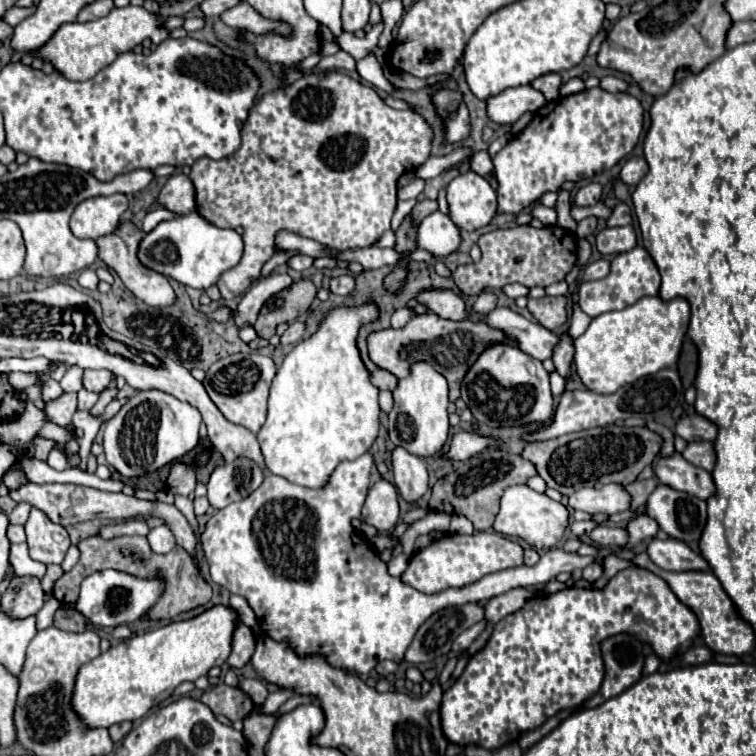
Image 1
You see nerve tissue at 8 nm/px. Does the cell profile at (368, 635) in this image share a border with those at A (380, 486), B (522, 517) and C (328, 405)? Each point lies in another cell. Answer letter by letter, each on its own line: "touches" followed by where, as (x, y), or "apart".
A: touches (364, 502)
B: touches (551, 548)
C: touches (315, 488)

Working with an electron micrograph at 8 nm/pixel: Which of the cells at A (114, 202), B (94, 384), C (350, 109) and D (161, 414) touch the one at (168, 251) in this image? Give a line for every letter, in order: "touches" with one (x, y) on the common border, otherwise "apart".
A: apart
B: apart
C: touches (237, 263)
D: apart

